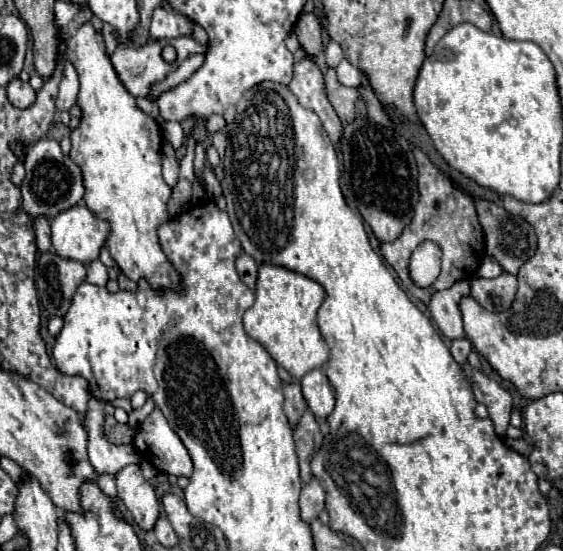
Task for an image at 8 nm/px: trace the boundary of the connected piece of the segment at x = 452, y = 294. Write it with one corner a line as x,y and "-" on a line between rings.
469,280
457,281
449,289
439,291
431,297
428,304
429,311
434,325
449,339
463,339
463,319
461,319
461,309
459,301
461,297
469,294

